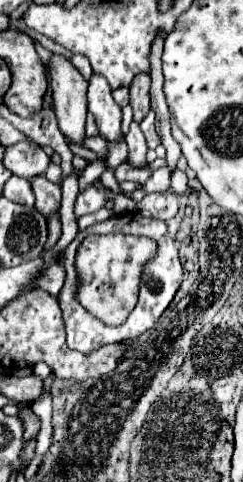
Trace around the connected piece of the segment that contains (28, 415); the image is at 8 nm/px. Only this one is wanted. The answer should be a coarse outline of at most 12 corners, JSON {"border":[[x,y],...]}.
{"border":[[19,408],[25,422],[25,440],[39,432],[41,422],[33,412]]}

